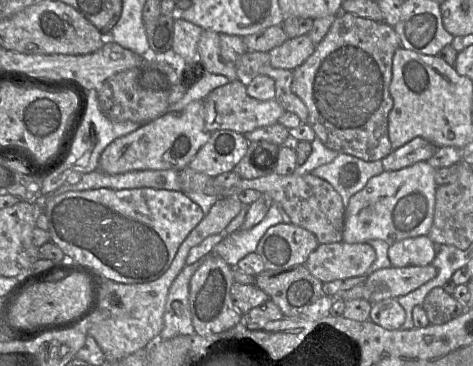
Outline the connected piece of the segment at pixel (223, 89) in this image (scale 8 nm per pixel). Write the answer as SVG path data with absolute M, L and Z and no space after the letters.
M237 79L215 88L203 100L204 124L209 133L217 130L232 130L248 134L258 128L278 123L285 113L283 107L275 100L261 101L250 97L246 91L246 81Z

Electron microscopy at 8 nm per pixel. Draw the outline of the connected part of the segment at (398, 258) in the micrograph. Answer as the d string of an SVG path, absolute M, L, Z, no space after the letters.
M428 236L407 238L389 246L392 267L428 266L436 257L434 243Z

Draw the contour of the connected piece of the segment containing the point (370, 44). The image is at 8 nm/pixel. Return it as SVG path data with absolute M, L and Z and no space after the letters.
M341 12L316 46L314 53L293 72L292 92L308 110L307 124L330 150L348 154L366 162L381 161L391 152L389 138L389 114L394 102L390 94L393 57L401 47L394 28L385 22L375 22L349 13Z

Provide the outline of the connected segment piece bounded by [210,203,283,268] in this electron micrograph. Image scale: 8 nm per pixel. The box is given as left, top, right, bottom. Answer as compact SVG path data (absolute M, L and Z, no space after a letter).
M273 203L260 223L251 229L239 229L226 235L212 248L210 253L221 257L230 267L236 268L242 258L256 251L265 232L270 227L281 224L282 221L279 206Z

